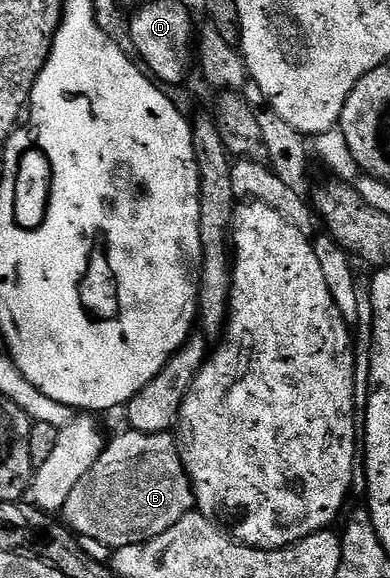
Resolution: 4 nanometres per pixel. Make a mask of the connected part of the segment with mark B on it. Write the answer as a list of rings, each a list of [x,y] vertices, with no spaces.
[[[125,430],[122,436],[110,439],[95,466],[91,466],[91,470],[87,470],[83,478],[79,478],[75,490],[71,490],[67,497],[63,509],[64,523],[72,528],[82,541],[94,540],[95,543],[109,548],[108,550],[146,544],[159,538],[159,534],[167,534],[167,530],[171,530],[171,526],[175,526],[179,518],[183,518],[195,508],[195,484],[193,488],[192,482],[189,481],[190,473],[181,460],[178,441],[174,437],[172,440],[171,437],[169,432],[143,434]]]

